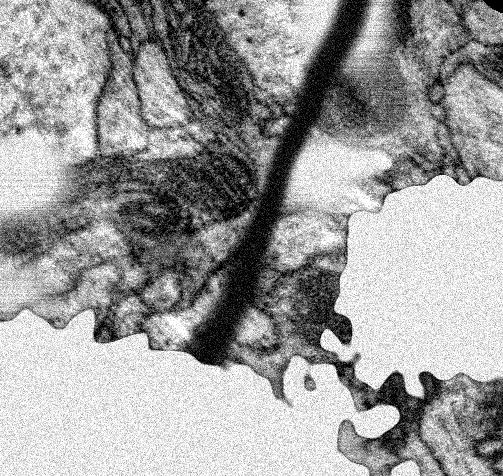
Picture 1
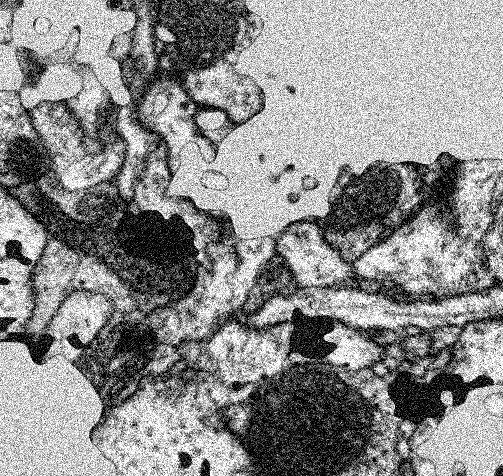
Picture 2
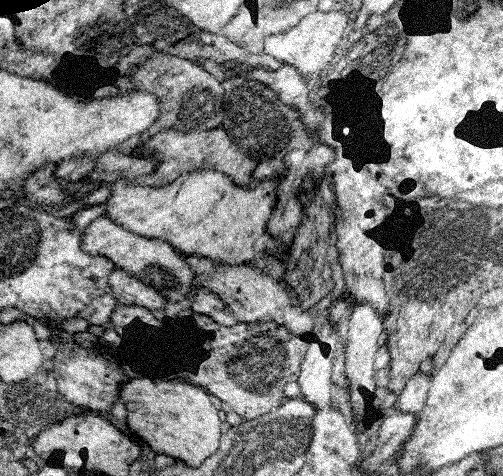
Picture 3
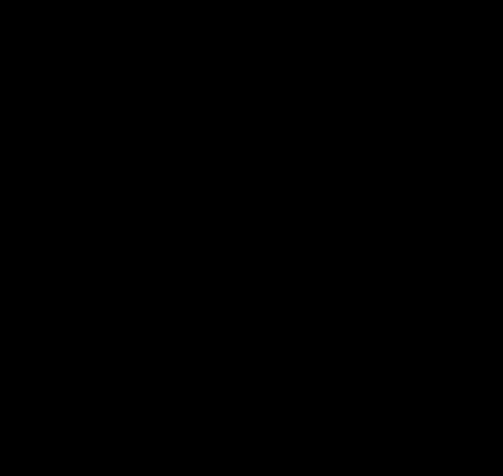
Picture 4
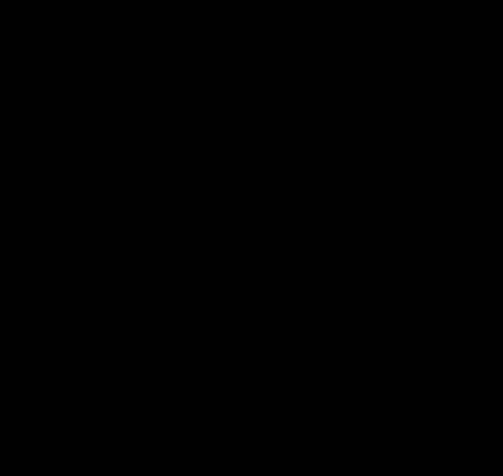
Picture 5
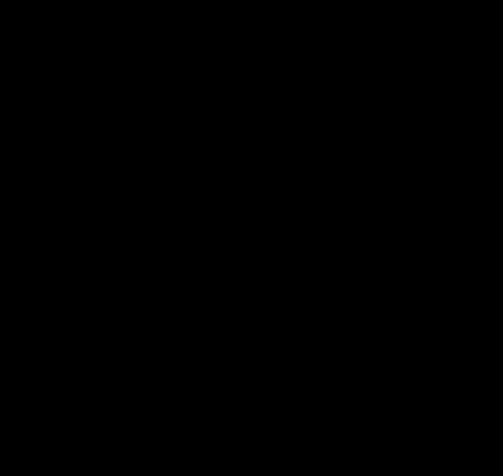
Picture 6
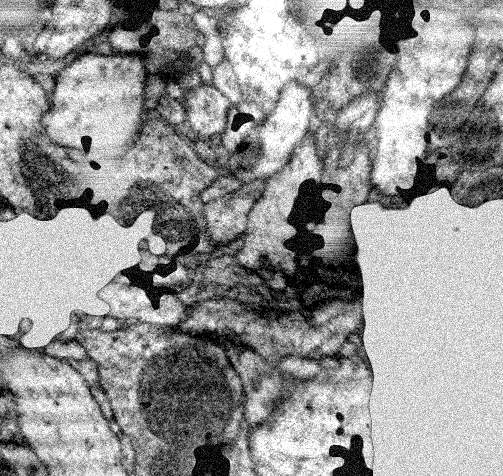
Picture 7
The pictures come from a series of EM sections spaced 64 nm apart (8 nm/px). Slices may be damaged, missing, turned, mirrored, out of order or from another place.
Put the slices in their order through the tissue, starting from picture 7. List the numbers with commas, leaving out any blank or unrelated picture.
7, 3, 1, 2

